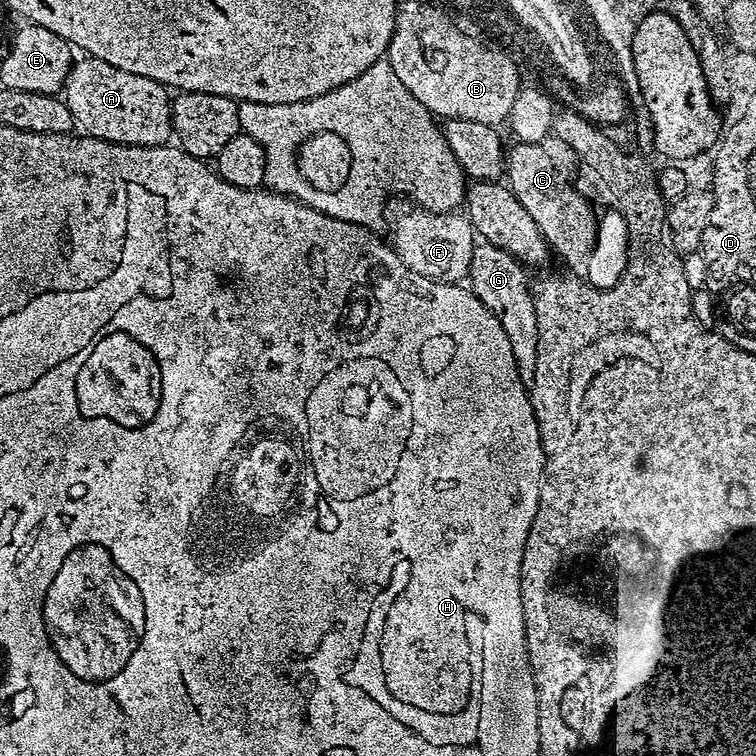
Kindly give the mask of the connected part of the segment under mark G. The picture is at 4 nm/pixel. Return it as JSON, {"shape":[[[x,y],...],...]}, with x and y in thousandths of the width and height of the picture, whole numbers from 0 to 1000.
{"shape":[[[644,320],[631,321],[630,329],[627,331],[627,336],[622,341],[622,357],[619,358],[619,369],[618,374],[622,377],[624,388],[632,393],[635,398],[638,398],[648,411],[659,421],[659,426],[664,426],[664,434],[669,437],[669,444],[675,447],[675,460],[680,463],[680,474],[683,475],[683,483],[688,489],[689,499],[698,500],[702,499],[704,491],[709,484],[709,470],[712,468],[712,415],[706,410],[706,386],[701,380],[701,370],[698,376],[698,360],[700,356],[694,353],[694,351],[689,349],[687,344],[681,344],[675,335],[669,331],[660,328],[659,325],[653,325],[652,323],[647,323]]]}

